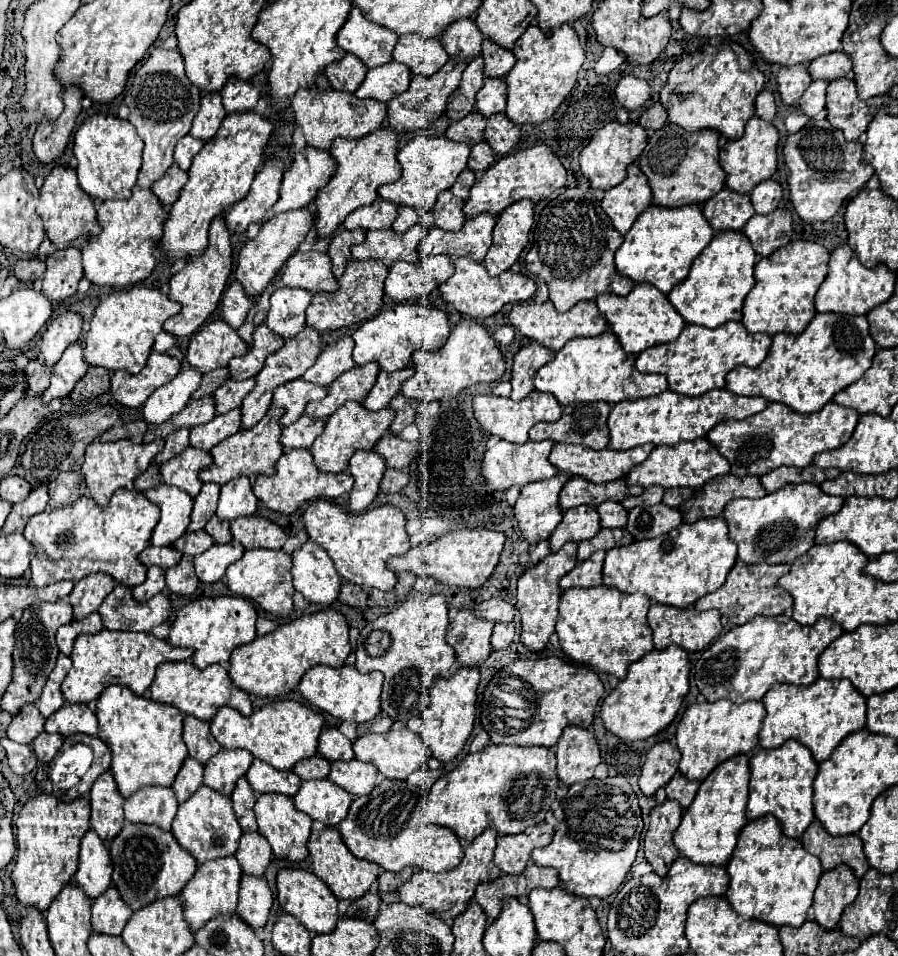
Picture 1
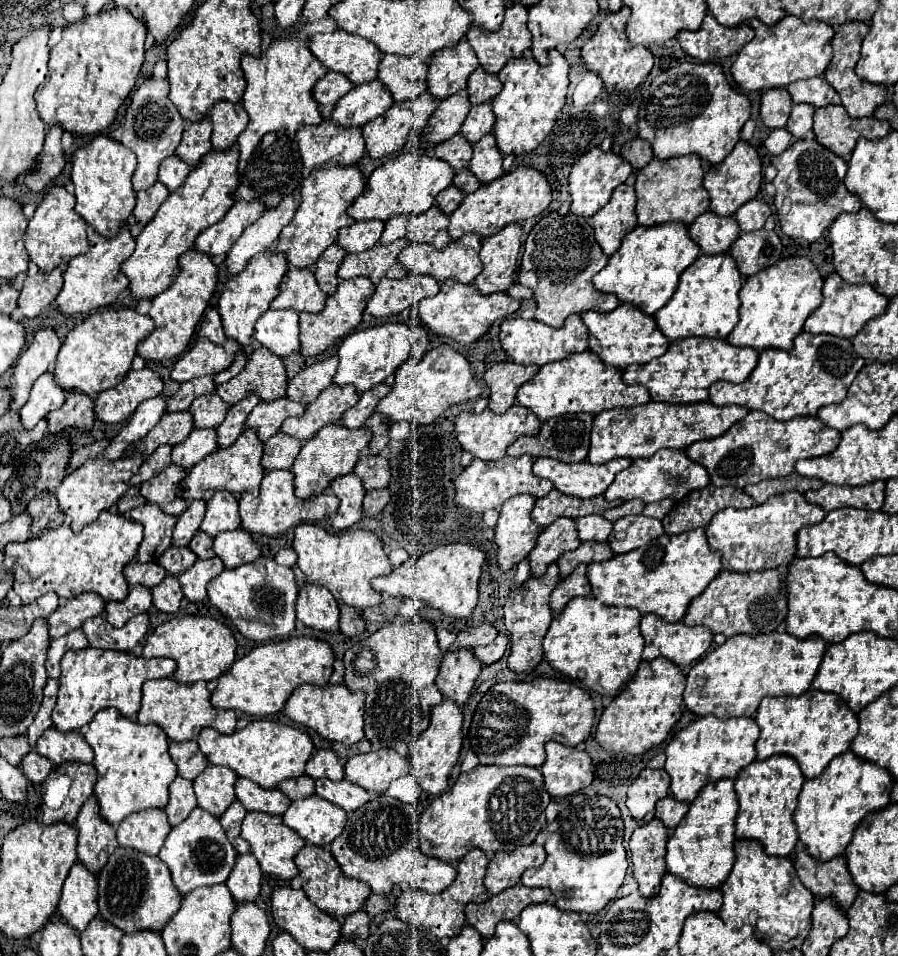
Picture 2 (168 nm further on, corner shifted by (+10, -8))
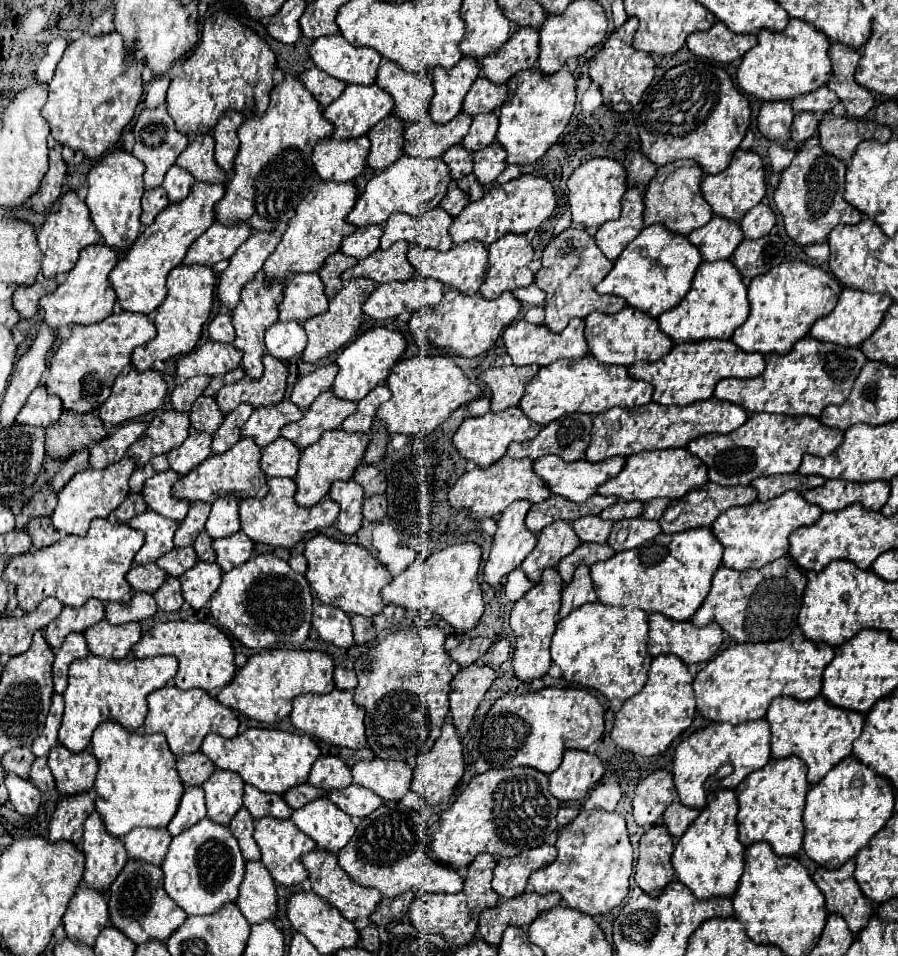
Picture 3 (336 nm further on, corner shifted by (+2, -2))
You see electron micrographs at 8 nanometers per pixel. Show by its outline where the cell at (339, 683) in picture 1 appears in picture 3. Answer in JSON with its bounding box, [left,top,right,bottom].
[290,690,366,750]

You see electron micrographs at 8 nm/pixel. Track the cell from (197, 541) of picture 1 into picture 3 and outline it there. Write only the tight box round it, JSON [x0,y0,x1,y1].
[156,546,196,578]

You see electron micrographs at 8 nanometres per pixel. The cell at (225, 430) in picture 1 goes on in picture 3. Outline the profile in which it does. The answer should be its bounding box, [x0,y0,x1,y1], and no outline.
[166,432,212,476]

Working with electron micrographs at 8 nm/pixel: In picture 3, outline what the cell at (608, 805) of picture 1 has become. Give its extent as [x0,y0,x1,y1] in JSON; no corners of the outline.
[526,810,634,916]

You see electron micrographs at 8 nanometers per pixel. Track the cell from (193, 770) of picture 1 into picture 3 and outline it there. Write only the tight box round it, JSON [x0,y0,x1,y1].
[168,788,206,836]

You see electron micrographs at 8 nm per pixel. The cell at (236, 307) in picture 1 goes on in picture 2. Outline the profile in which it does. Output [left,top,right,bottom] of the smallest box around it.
[200,308,228,344]

